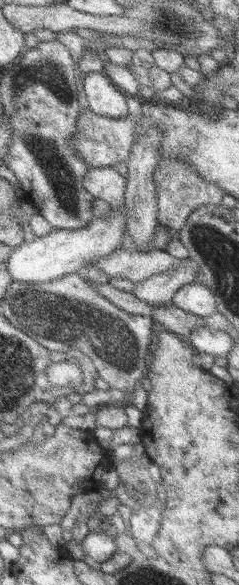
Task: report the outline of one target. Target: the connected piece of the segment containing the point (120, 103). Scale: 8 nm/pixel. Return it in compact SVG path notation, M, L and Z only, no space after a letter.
M102 73L83 74L82 90L90 112L104 118L119 119L128 116L125 95Z

